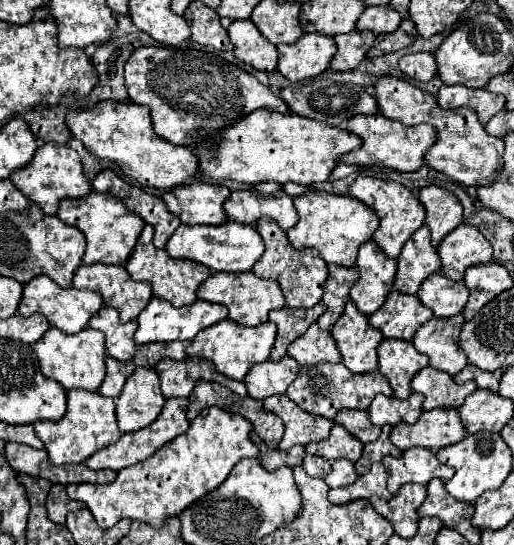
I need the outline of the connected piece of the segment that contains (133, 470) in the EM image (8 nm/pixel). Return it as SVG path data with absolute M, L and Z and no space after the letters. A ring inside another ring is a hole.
M205 408L189 430L161 446L149 458L117 472L113 484L69 484L67 494L87 504L101 528L115 526L121 518L147 522L161 528L165 520L179 516L189 504L215 490L229 476L231 468L243 458L257 458L259 448L249 438L251 422L221 408Z

